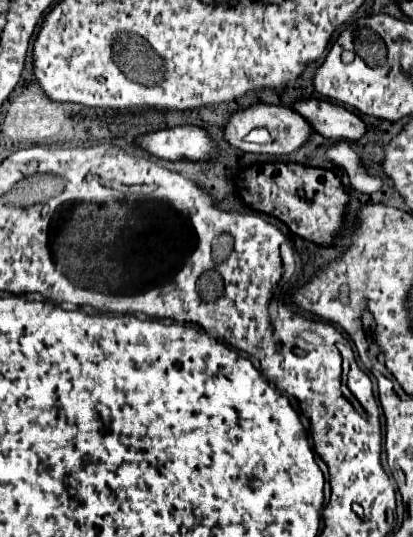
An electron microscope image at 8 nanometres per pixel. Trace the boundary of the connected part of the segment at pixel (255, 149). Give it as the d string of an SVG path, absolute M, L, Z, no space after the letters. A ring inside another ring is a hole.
M254 103L248 109L232 113L226 119L226 125L224 125L224 139L230 143L230 147L240 149L240 151L250 151L250 153L266 153L266 155L288 155L288 153L292 153L308 141L310 133L312 133L312 127L306 123L306 119L300 113L296 113L290 107L268 105L268 103ZM256 127L264 127L270 133L272 141L262 143L262 145L260 143L246 143L244 137Z

